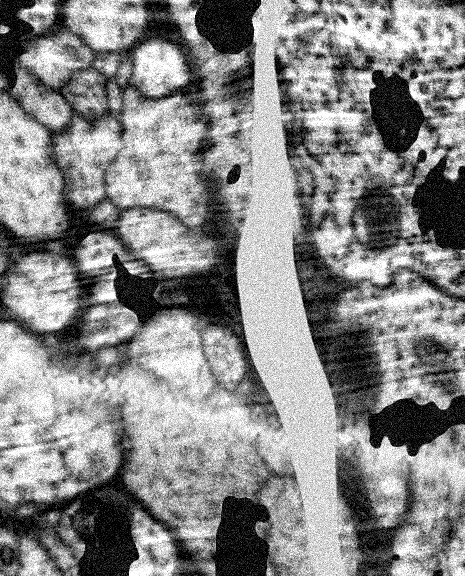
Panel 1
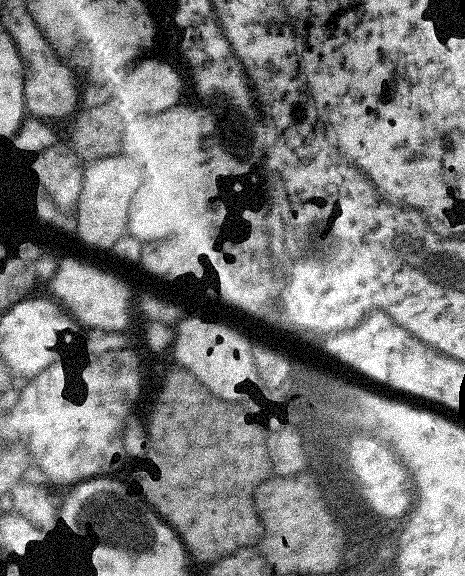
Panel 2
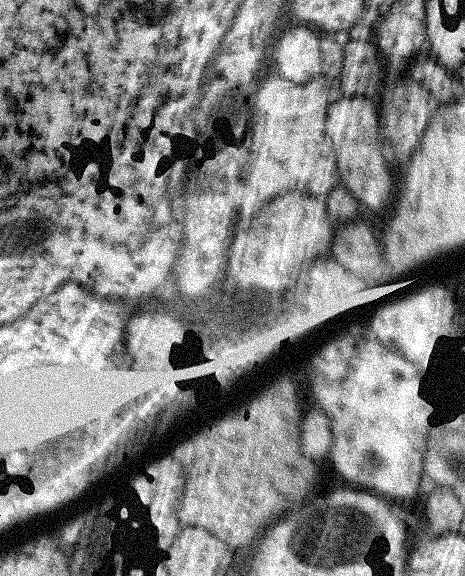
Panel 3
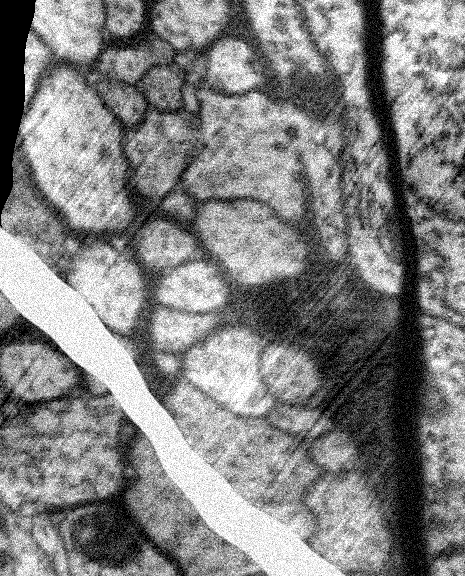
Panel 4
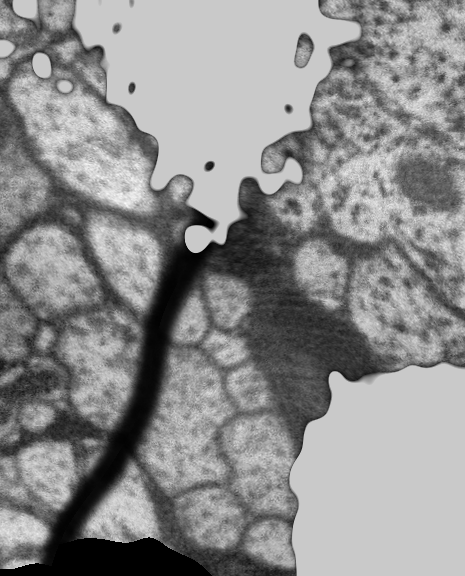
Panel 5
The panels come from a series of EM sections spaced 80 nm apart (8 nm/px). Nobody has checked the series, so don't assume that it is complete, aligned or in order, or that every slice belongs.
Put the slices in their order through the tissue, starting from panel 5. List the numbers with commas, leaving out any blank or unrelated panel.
5, 3, 2, 4, 1

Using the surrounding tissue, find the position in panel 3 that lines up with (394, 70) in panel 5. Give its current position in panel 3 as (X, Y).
(88, 110)

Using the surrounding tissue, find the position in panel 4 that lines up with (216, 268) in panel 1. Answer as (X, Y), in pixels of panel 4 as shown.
(297, 274)

